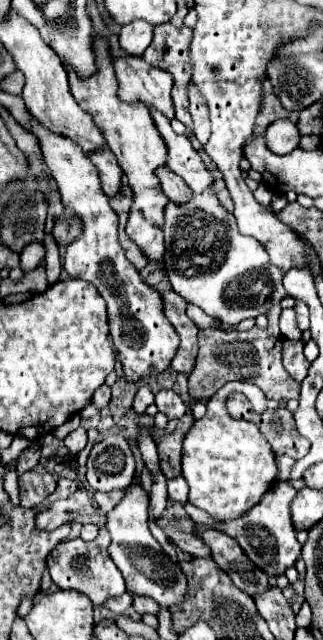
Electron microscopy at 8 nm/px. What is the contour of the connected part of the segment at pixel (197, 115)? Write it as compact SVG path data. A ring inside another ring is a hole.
M190 83L190 115L192 115L192 131L196 135L196 139L204 145L210 137L210 125L208 125L208 109L204 109L204 101L200 101L200 97L196 97L196 89L192 89Z

